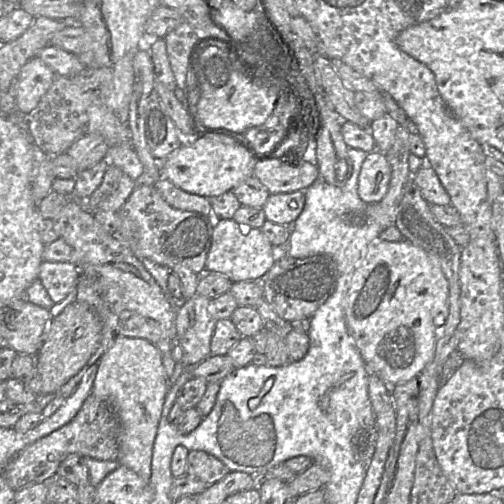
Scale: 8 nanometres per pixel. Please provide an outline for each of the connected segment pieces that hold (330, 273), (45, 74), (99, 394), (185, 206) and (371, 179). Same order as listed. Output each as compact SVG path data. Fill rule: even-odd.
M279 251L276 257L276 260L273 264L273 266L269 269L269 271L261 278L261 280L246 280L246 281L260 281L262 283L263 291L264 291L264 299L270 307L284 320L291 322L296 319L310 319L311 316L315 313L315 311L323 304L326 302L326 300L333 294L336 288L337 284L337 279L338 279L338 269L336 266L336 263L334 259L327 255L327 254L317 254L314 256L310 256L307 258L294 258L290 255L288 255L285 251Z
M38 57L30 59L20 70L16 85L16 107L29 114L52 85L56 73Z
M116 336L99 360L91 394L108 405L118 419L119 465L131 469L144 481L150 480L152 448L167 390L162 354L148 340Z
M160 178L153 186L172 207L212 216L212 207L207 198L186 192L165 178Z
M373 150L364 160L358 178L358 195L367 204L377 203L386 195L391 178L384 153Z

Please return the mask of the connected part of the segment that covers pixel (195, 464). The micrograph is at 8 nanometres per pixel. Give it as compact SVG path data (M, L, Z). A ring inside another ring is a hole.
M201 450L188 452L186 475L210 485L224 479L229 472L218 458L207 452Z

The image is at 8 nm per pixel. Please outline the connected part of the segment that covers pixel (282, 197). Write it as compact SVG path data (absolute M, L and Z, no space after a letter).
M305 191L270 194L263 211L268 221L291 226L301 214L305 202Z

